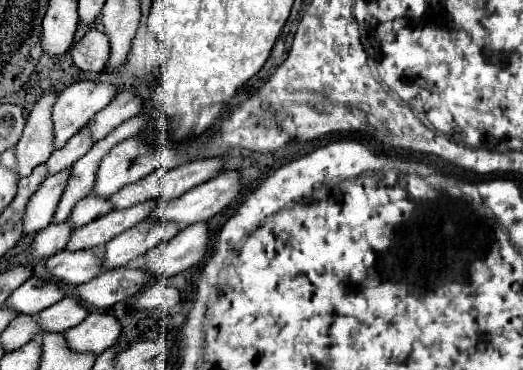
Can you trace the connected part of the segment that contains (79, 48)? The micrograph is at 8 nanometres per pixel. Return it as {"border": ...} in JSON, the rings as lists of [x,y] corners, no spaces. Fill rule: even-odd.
{"border":[[[90,29],[70,51],[74,65],[86,73],[102,73],[110,55],[108,39],[102,31]]]}

